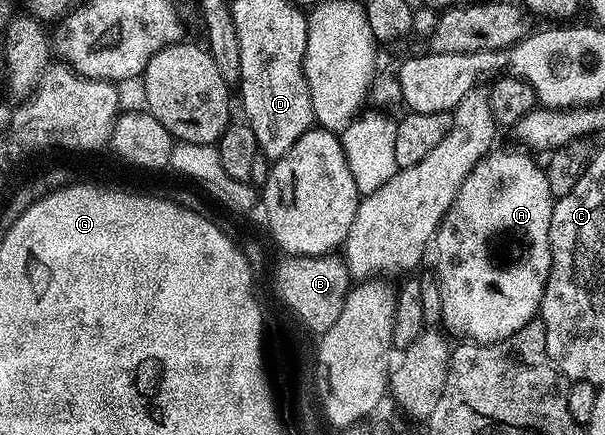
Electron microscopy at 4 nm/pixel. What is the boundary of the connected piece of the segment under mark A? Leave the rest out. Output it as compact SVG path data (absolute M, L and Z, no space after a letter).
M499 150L486 154L479 164L475 164L435 235L435 277L443 300L441 321L446 331L454 330L462 334L462 339L474 342L498 342L511 336L511 332L519 332L523 324L538 317L551 268L549 229L555 199L547 188L545 171L528 158L528 153Z

